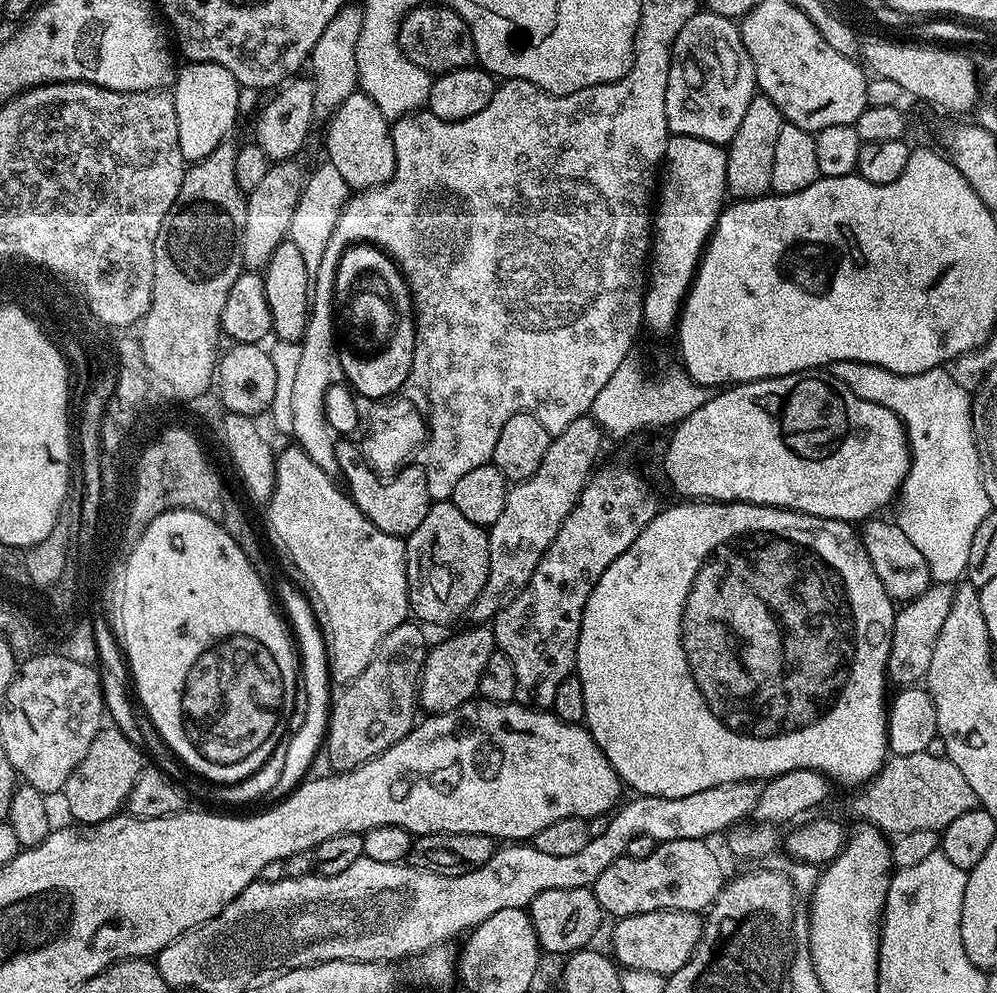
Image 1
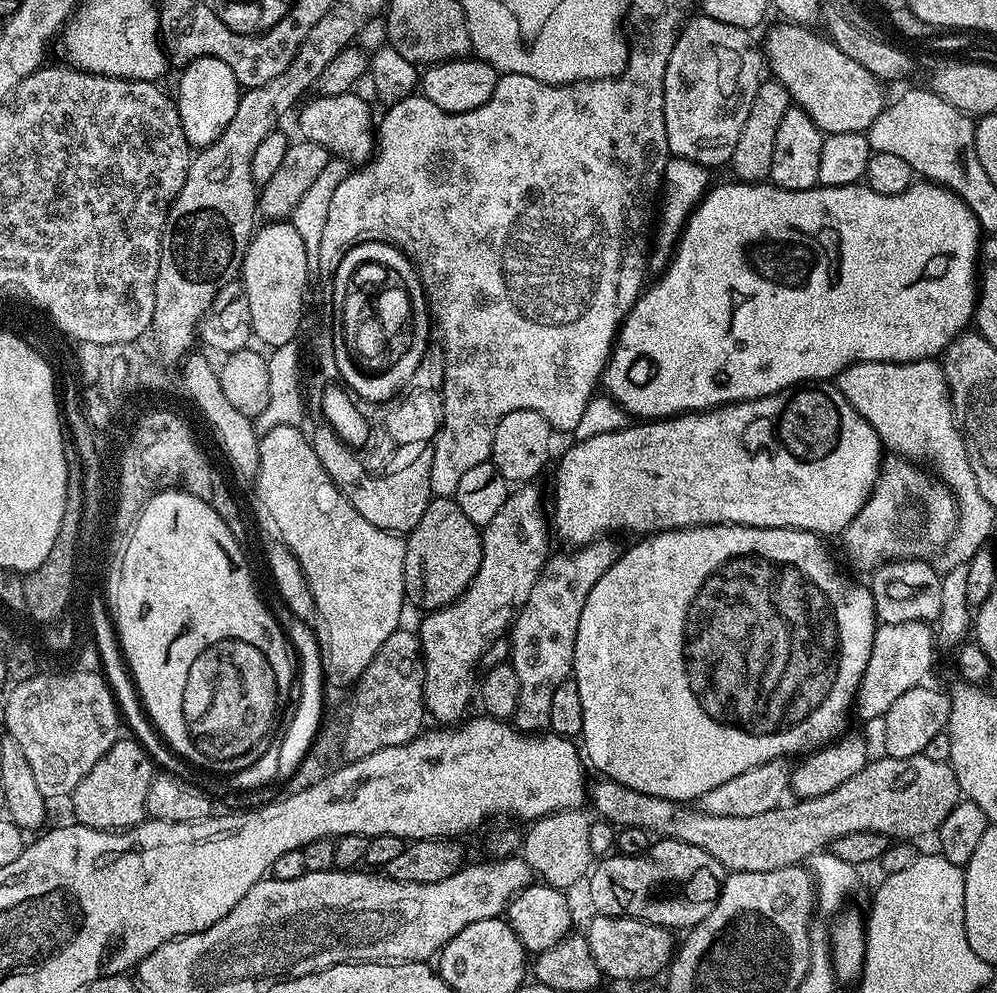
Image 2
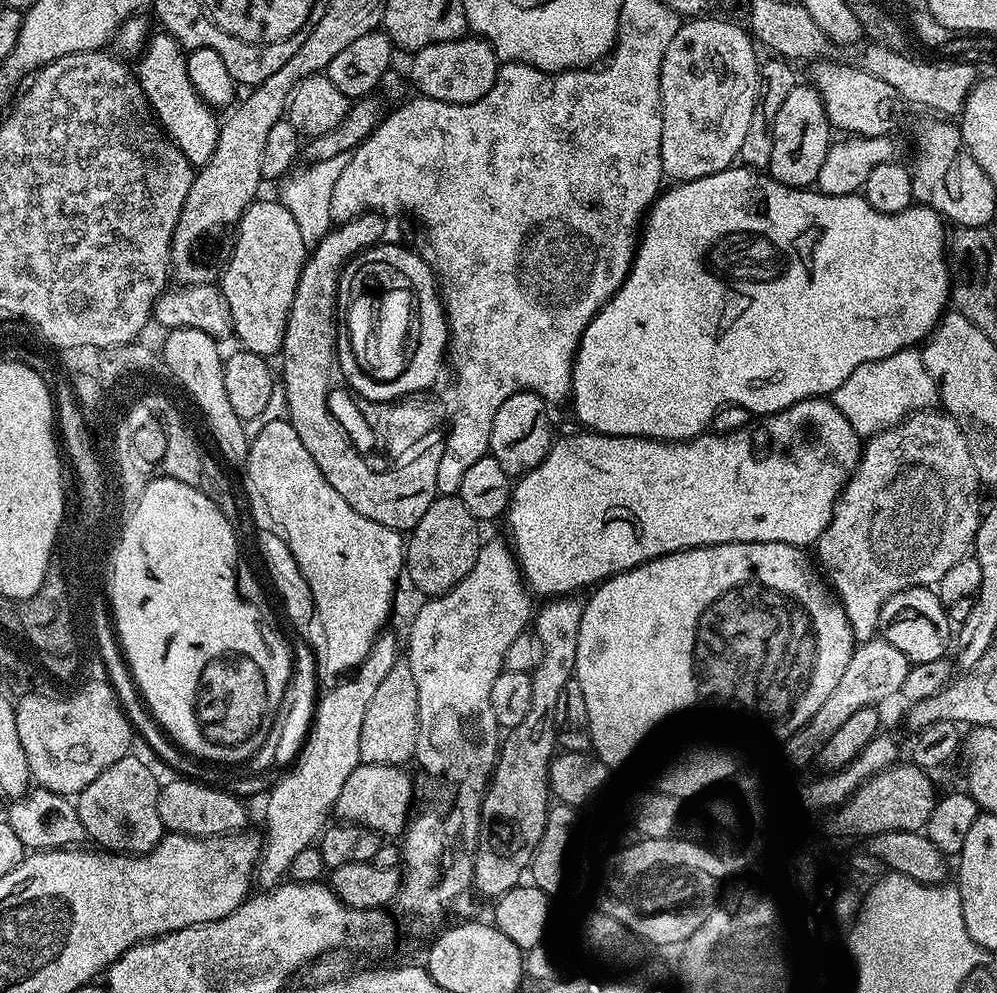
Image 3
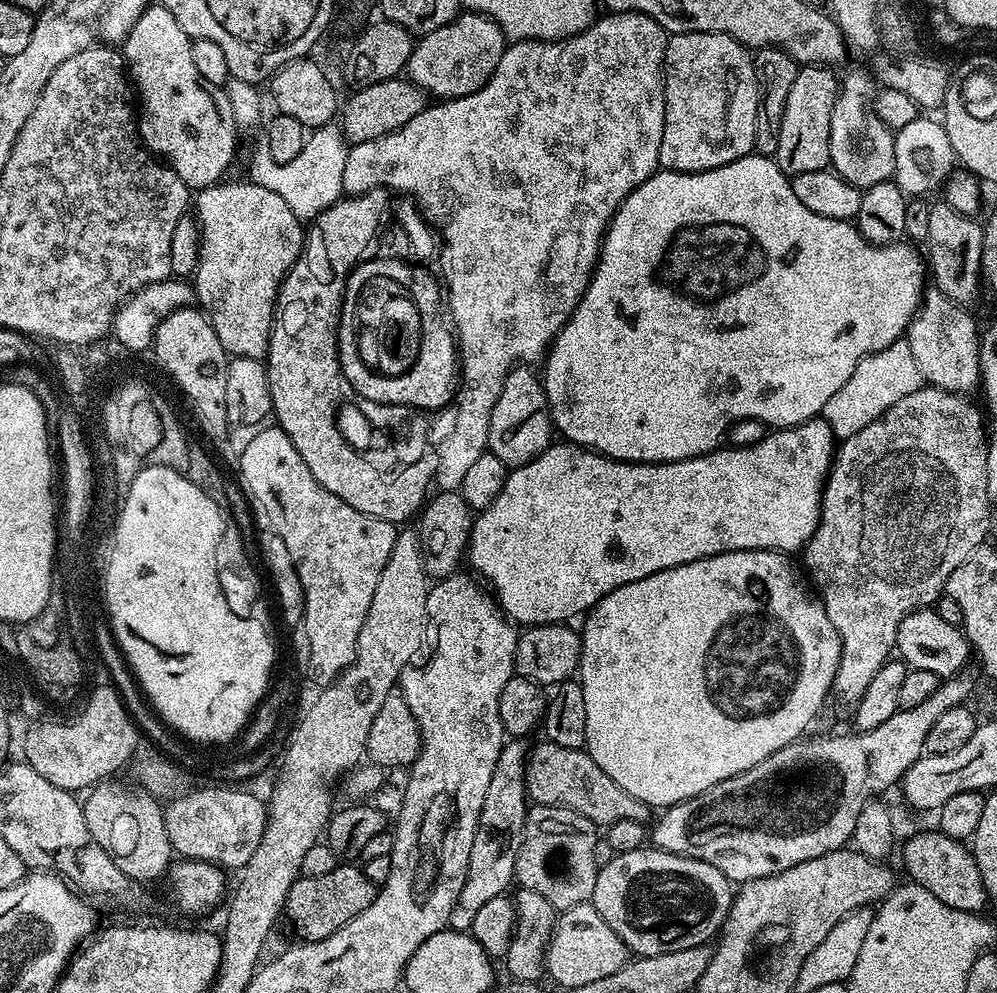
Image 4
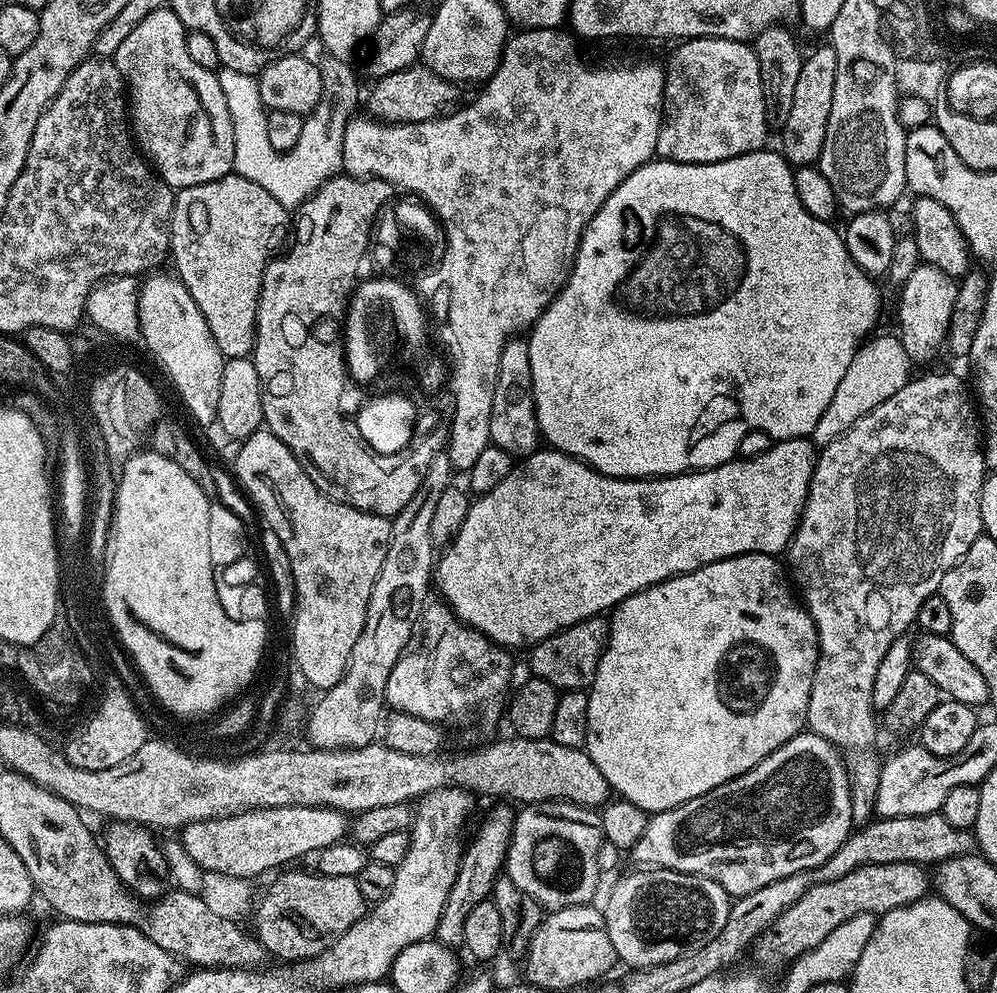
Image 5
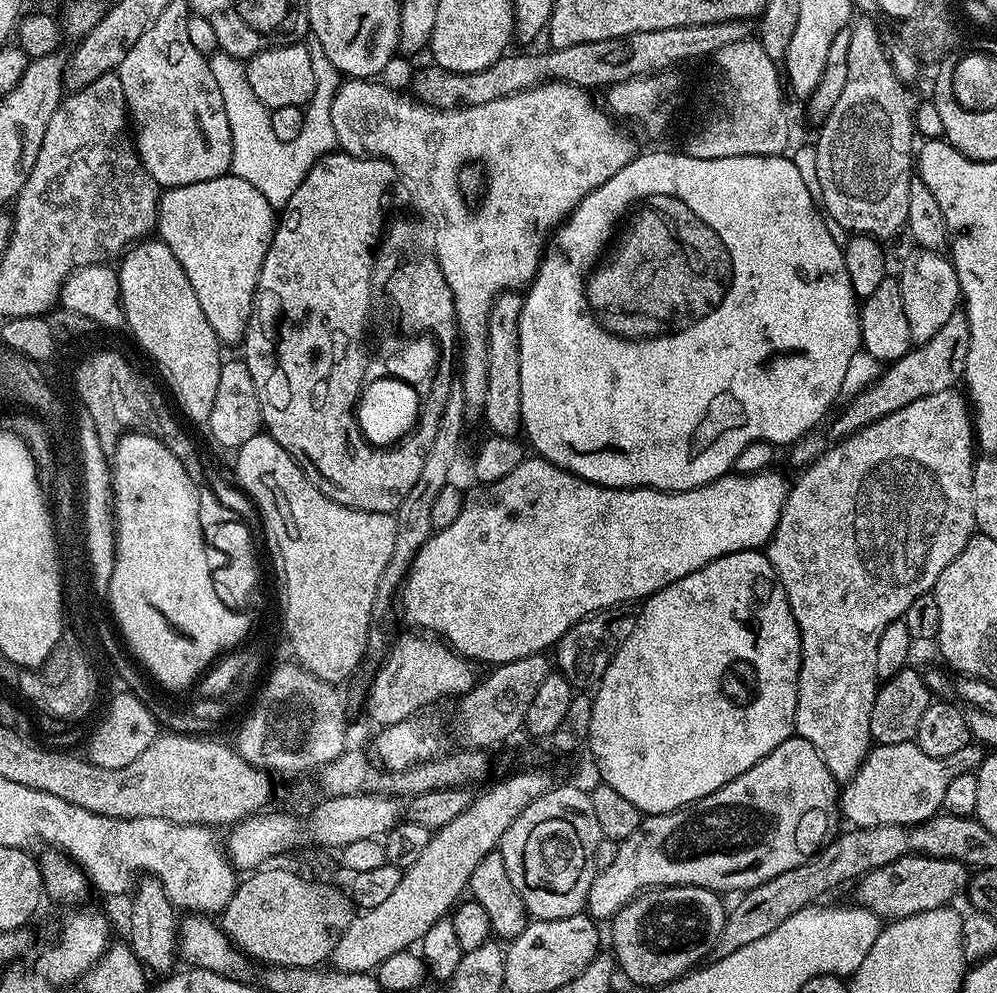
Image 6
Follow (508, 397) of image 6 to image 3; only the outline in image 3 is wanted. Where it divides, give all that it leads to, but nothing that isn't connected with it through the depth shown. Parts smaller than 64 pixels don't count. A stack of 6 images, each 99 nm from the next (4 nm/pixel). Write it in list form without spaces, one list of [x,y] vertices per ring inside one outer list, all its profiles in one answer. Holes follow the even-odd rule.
[[[533,392],[510,394],[502,406],[498,406],[498,414],[494,414],[494,426],[490,430],[489,453],[502,470],[510,478],[519,478],[524,473],[534,470],[546,458],[548,449],[554,439],[554,422],[548,417],[546,402]]]

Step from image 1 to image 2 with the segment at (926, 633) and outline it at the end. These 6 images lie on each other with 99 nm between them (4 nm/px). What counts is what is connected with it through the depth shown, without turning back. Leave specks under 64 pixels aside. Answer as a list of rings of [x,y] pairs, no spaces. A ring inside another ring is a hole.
[[[880,624],[876,629],[870,658],[866,664],[864,677],[860,679],[860,688],[856,691],[854,709],[864,720],[879,721],[890,706],[906,690],[919,688],[925,683],[928,671],[932,668],[932,659],[936,652],[932,647],[938,644],[937,637],[916,636],[917,625],[906,624]]]

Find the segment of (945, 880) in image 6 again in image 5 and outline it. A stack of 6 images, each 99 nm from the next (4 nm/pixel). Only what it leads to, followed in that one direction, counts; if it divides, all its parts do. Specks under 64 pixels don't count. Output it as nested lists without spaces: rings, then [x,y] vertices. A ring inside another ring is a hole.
[[[910,862],[867,864],[858,870],[850,870],[850,874],[842,874],[842,878],[837,880],[810,886],[810,890],[806,890],[806,894],[802,894],[802,898],[798,898],[798,902],[794,902],[794,906],[790,906],[790,910],[783,912],[767,932],[757,937],[754,943],[757,962],[764,968],[787,969],[802,954],[806,954],[811,948],[818,946],[818,942],[822,942],[826,938],[826,934],[830,934],[830,930],[838,930],[838,926],[842,926],[842,922],[850,922],[850,918],[858,918],[858,914],[867,912],[883,914],[924,899],[930,892],[930,876],[929,873],[927,876],[924,872],[927,871],[921,865]]]

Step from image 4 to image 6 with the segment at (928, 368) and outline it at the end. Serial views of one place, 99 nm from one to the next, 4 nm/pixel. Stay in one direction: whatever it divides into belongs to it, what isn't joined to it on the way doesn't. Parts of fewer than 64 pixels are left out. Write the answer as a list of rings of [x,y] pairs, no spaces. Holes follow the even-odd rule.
[[[925,248],[912,250],[904,260],[898,272],[901,286],[902,303],[905,306],[906,319],[909,322],[912,344],[924,344],[942,325],[961,307],[962,297],[958,286],[958,274],[951,259],[943,251],[931,252]]]

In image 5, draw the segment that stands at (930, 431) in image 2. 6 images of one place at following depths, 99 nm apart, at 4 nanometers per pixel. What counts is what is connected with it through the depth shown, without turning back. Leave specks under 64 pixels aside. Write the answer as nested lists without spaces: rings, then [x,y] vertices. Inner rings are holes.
[[[899,335],[875,336],[865,340],[854,354],[842,382],[838,382],[838,390],[834,390],[834,398],[830,398],[830,406],[826,406],[822,418],[818,418],[818,426],[814,426],[810,437],[813,444],[823,446],[834,442],[834,438],[842,438],[858,418],[886,402],[890,394],[898,394],[898,390],[913,379],[914,361],[906,354],[906,346],[902,346]]]

